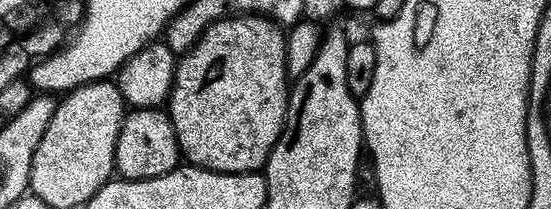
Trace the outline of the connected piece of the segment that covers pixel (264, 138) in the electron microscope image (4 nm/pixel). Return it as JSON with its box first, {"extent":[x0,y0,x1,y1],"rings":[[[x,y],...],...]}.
{"extent":[168,16,291,172],"rings":[[[231,16],[228,20],[218,20],[210,24],[208,30],[197,40],[193,48],[181,57],[174,65],[174,86],[168,97],[168,115],[174,133],[178,139],[178,150],[186,156],[191,165],[196,168],[207,168],[213,172],[256,172],[266,167],[266,159],[282,133],[286,121],[286,107],[290,101],[291,81],[286,75],[286,32],[275,24],[269,16]]]}

